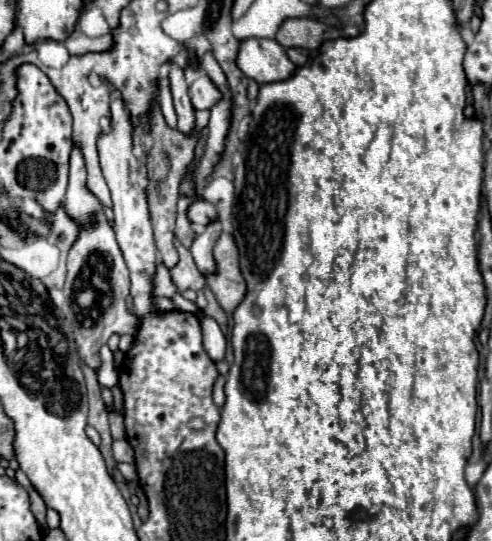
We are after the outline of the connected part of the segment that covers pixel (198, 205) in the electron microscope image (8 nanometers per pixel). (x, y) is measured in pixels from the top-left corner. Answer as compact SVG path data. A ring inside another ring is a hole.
M194 200L192 204L190 204L190 208L188 208L188 218L190 218L190 222L194 222L194 224L200 224L200 226L206 226L212 218L216 218L218 216L218 210L210 204L210 202L206 202L206 200Z

